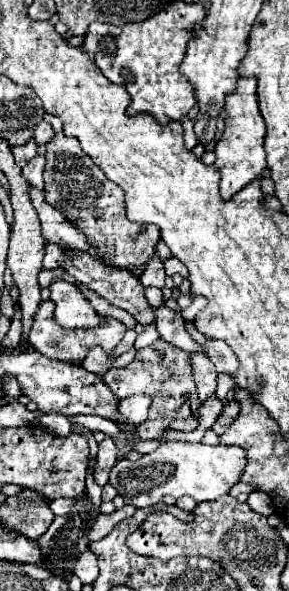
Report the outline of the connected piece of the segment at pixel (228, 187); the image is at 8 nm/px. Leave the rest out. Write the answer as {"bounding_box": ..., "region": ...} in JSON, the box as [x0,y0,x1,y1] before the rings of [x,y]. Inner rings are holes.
{"bounding_box":[215,77,267,199],"region":[[[239,77],[235,93],[225,95],[225,131],[215,145],[215,153],[217,153],[215,165],[219,167],[221,173],[219,187],[223,199],[229,199],[231,195],[235,195],[235,191],[243,189],[247,183],[251,183],[261,175],[261,171],[267,165],[263,139],[265,139],[265,123],[257,103],[257,79]]]}

